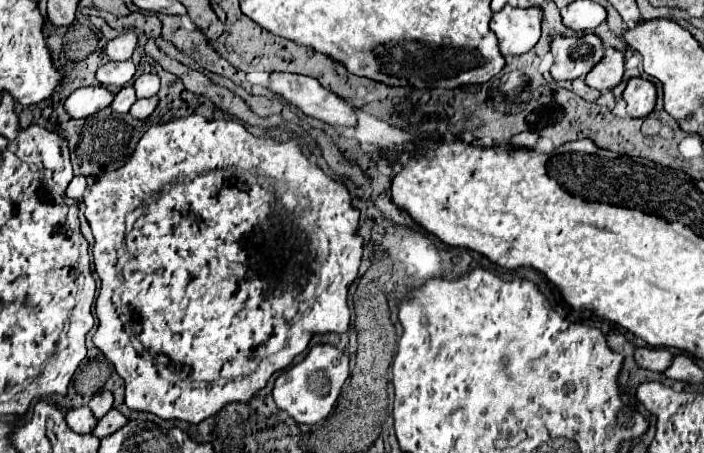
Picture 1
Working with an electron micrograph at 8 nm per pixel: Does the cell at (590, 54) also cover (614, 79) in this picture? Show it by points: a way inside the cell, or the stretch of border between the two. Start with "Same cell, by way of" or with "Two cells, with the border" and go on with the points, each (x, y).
Two cells, with the border (585, 79), (586, 74), (602, 60), (606, 48)

